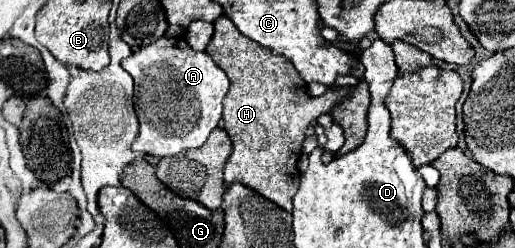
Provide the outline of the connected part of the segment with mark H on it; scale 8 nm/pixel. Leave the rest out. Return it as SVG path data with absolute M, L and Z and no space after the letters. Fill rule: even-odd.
M219 16L213 24L215 24L215 34L211 42L207 44L207 54L223 68L223 72L231 80L231 88L223 102L223 128L233 140L233 154L225 164L225 184L231 186L239 182L259 192L273 204L281 206L285 212L291 212L291 200L297 192L297 182L301 176L297 162L301 156L301 144L307 136L307 128L313 126L321 114L329 114L333 106L345 102L345 98L349 98L355 88L353 86L333 86L333 88L327 88L325 94L311 98L305 92L305 82L293 70L289 60L275 56L271 50L263 46L257 46L257 42L243 36L227 16Z

